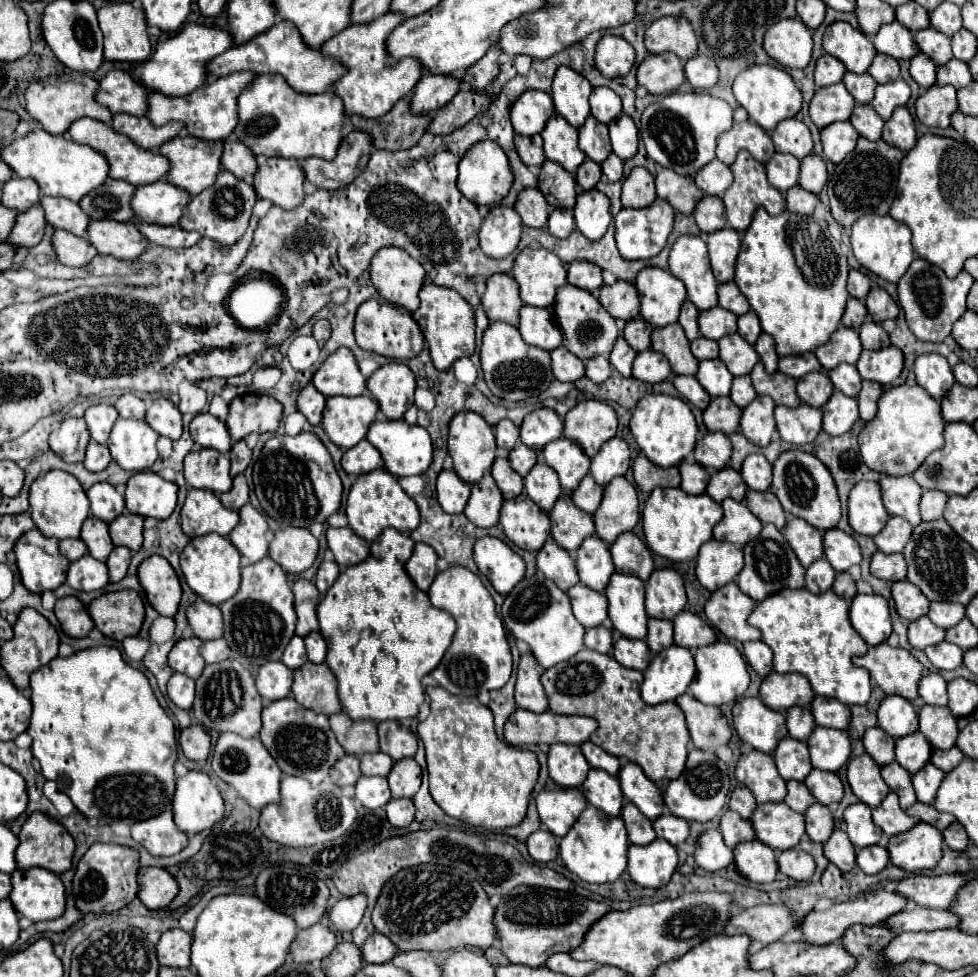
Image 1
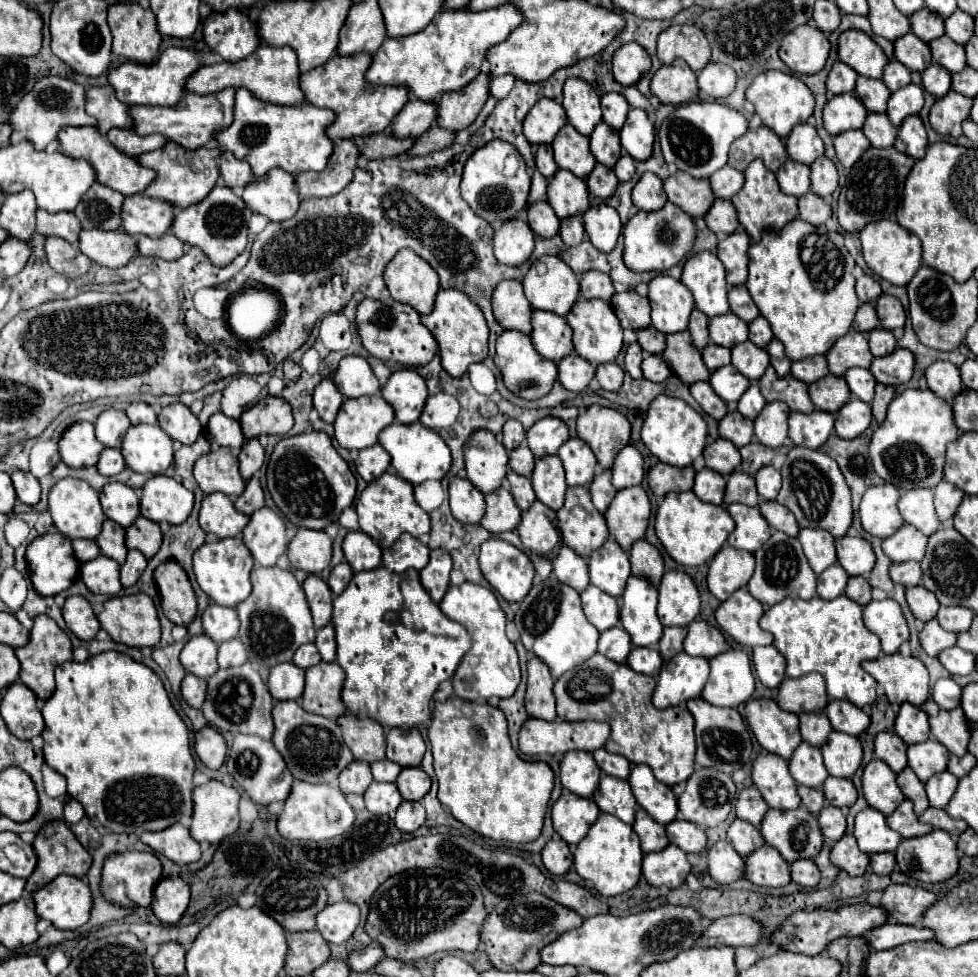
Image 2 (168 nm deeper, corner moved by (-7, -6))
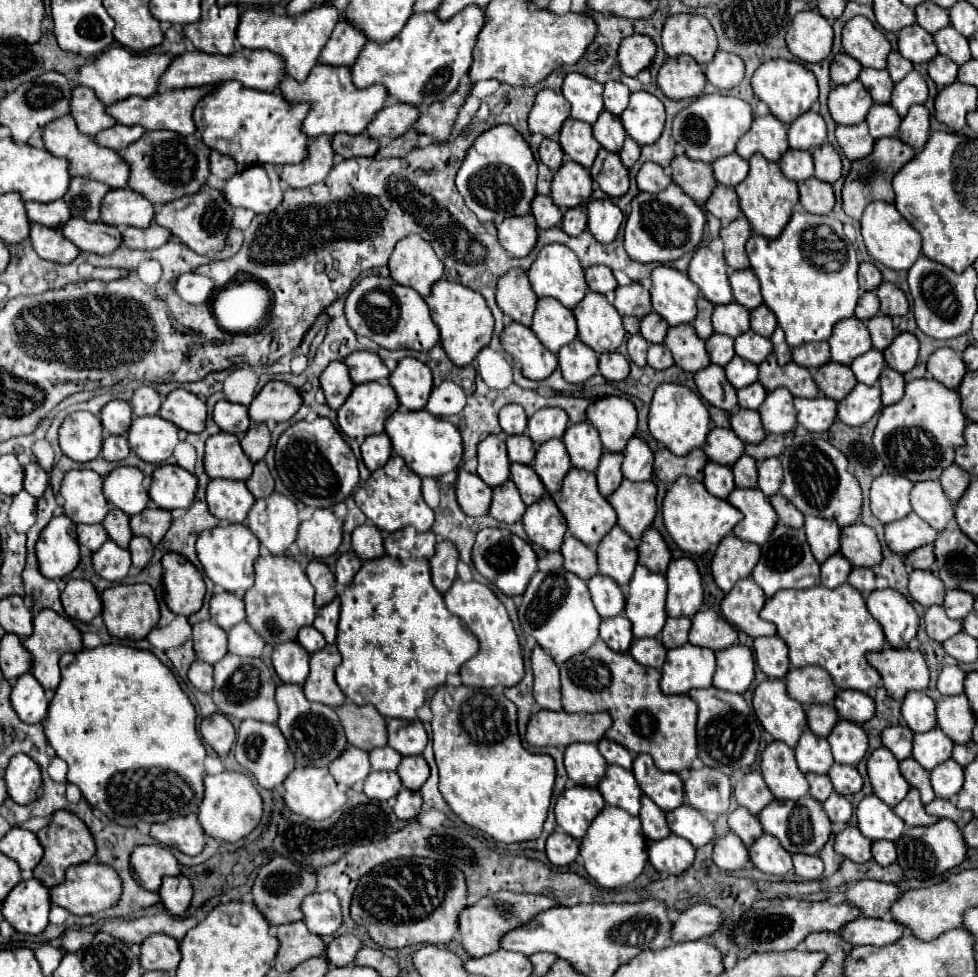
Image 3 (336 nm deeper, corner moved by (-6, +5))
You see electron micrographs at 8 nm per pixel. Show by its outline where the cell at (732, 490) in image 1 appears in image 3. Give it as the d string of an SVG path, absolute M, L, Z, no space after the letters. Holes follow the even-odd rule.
M743 455L735 465L735 487L757 487L757 463L753 457Z

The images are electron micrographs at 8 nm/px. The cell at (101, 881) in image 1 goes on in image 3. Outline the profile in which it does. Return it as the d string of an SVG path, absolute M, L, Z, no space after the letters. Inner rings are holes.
M161 845L135 847L131 855L131 871L139 877L139 885L149 891L157 891L163 877L181 875L177 859L167 847Z

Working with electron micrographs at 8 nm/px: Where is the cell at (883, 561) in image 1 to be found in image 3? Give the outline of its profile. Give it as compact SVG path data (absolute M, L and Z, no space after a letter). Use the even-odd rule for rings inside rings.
M923 545L915 551L911 551L907 555L907 565L911 565L913 569L931 569L931 565L935 563L935 553L933 553L933 545Z

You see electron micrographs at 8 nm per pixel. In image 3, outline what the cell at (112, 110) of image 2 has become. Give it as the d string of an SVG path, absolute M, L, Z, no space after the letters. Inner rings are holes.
M87 87L73 89L73 93L71 93L71 117L75 119L77 129L89 137L115 125L115 119L105 113L103 103L99 103L99 99L95 95L91 95L91 89L87 89Z

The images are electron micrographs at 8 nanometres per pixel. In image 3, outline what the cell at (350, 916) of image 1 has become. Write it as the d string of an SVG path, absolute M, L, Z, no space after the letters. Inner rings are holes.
M311 893L301 903L303 923L315 935L333 935L341 927L341 907L333 893Z

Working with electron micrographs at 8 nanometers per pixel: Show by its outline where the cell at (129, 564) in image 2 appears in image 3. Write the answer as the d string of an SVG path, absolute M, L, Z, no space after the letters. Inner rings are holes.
M133 537L131 539L131 545L129 545L129 551L131 551L133 567L145 569L147 563L151 561L151 555L153 555L155 547L151 545L151 541L147 537Z

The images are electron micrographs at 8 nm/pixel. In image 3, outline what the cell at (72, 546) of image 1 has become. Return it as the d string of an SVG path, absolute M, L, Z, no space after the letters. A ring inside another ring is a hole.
M77 525L77 537L79 543L89 547L91 551L97 551L109 539L103 525Z

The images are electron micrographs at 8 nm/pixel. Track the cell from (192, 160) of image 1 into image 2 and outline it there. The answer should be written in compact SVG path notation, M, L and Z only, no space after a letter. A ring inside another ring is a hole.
M168 142L164 148L142 154L138 158L138 162L142 166L148 166L158 172L158 178L148 186L148 190L144 190L144 194L150 198L168 200L176 208L184 208L184 206L192 206L192 204L200 202L200 198L206 198L208 190L212 190L216 186L216 180L220 176L220 170L216 166L216 158L220 154L222 152L212 146L208 146L208 148L202 146L196 150L190 150L190 148L184 148L176 142Z

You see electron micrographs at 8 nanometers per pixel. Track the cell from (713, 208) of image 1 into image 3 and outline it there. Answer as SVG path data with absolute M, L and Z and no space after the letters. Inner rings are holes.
M717 185L713 195L709 197L709 201L705 203L705 207L709 213L719 217L723 223L735 221L739 217L739 199L737 199L737 193L733 187Z

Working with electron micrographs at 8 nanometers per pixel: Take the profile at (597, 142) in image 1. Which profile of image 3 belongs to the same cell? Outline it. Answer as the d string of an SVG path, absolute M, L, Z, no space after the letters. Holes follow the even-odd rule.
M603 111L593 125L593 135L601 143L601 147L617 153L617 151L621 151L627 133L625 133L623 123L617 115L611 115L609 111Z

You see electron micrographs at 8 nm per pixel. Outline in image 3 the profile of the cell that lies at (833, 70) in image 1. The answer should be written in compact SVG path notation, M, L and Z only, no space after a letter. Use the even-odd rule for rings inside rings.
M837 53L833 63L831 63L831 81L835 85L845 85L851 83L859 77L859 71L863 67L857 63L857 59L853 59L847 53Z

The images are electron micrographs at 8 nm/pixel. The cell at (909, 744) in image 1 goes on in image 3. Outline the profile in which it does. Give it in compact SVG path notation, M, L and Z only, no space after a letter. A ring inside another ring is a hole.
M935 727L933 731L927 733L915 733L913 739L913 757L927 769L931 771L939 763L947 761L953 751L953 741L939 729Z

